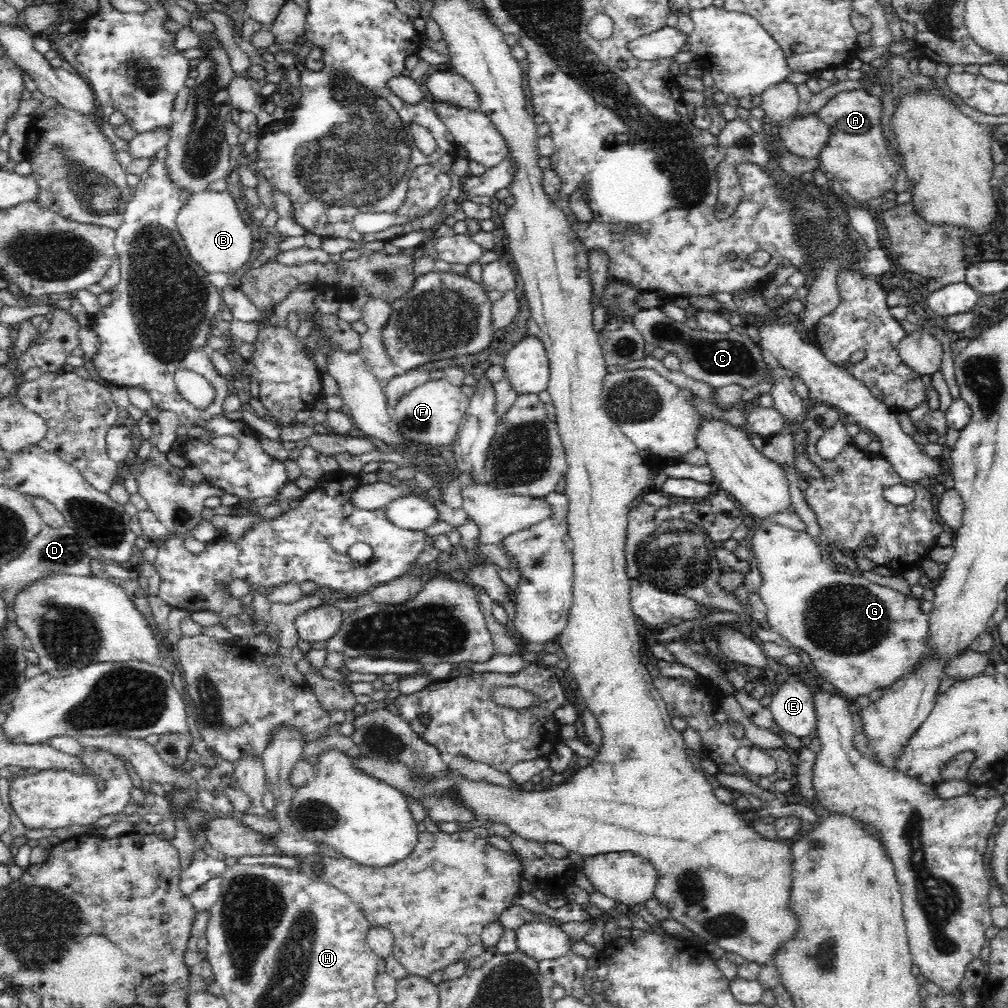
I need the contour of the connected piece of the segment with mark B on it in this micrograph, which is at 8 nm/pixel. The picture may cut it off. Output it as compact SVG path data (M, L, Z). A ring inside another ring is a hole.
M207 189L206 192L191 195L190 202L177 216L176 225L194 262L207 273L233 274L248 260L253 246L252 232L244 222L245 217L241 205L234 201L228 190L213 192Z

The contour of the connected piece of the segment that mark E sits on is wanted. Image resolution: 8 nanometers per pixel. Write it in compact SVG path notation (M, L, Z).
M796 676L781 684L768 708L778 728L792 736L806 741L816 730L815 696Z

